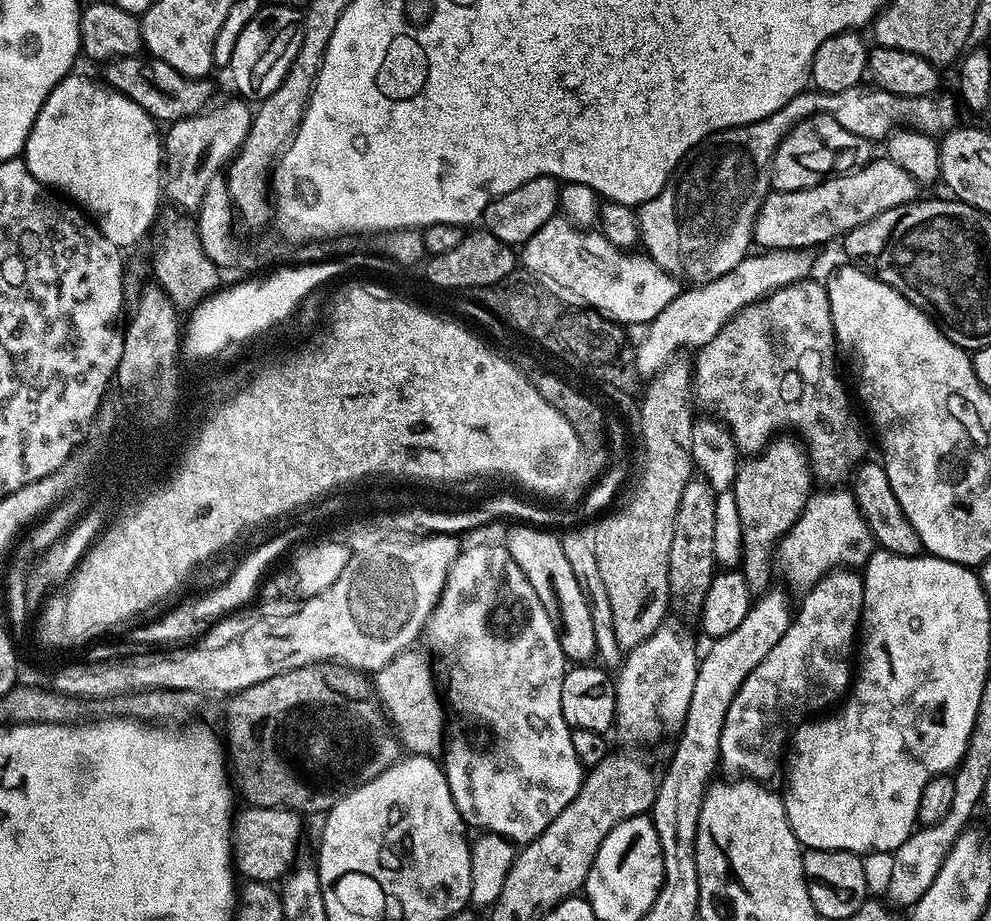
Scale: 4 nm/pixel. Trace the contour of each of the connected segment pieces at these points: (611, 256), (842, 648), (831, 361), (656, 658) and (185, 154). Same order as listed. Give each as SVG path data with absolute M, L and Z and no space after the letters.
M554 218L519 249L518 260L527 275L563 294L569 301L595 310L621 326L646 326L666 310L668 303L682 290L682 284L663 272L647 255L632 255L636 254L614 247L599 231L574 228L567 220Z
M838 567L803 593L801 600L804 601L795 609L794 619L778 646L754 666L734 702L730 702L718 759L728 774L768 782L776 767L779 764L781 767L793 732L813 714L823 713L827 704L835 705L849 691L854 679L854 649L864 614L861 573Z
M809 278L806 280L800 280L797 284L791 284L790 286L786 286L785 288L779 288L776 292L772 292L769 296L764 297L763 300L759 300L758 302L754 302L750 306L746 306L743 308L743 310L740 311L740 313L733 318L730 322L726 322L726 326L722 326L722 330L718 330L718 334L714 339L709 342L708 344L705 344L703 348L699 349L699 352L695 355L697 356L696 360L694 359L694 396L697 401L700 400L702 403L705 404L708 408L716 408L715 415L719 417L721 421L726 425L726 427L729 429L729 431L732 432L733 440L736 443L737 447L739 448L739 451L744 454L756 454L759 453L761 450L768 447L770 441L779 433L779 428L797 428L798 431L800 431L799 439L802 441L803 447L806 449L806 453L808 455L809 460L811 461L811 473L813 477L817 481L820 480L822 483L821 485L824 486L840 486L843 484L840 484L843 482L844 479L851 477L853 475L854 469L861 463L862 457L860 455L863 454L864 451L868 448L868 440L866 437L864 437L864 428L862 425L860 425L860 420L858 417L856 417L856 412L854 409L852 409L852 400L853 397L850 395L848 397L848 392L846 389L844 389L844 380L842 377L840 377L840 372L838 369L836 369L836 356L838 357L838 349L836 347L836 335L834 334L834 326L832 325L832 314L830 312L830 302L828 301L828 289L825 287L823 283L820 284L818 281L816 281L816 278Z
M672 622L665 623L664 627L658 629L650 638L646 638L646 642L642 642L636 648L631 649L623 657L622 663L618 669L618 675L616 676L614 683L616 686L616 723L614 725L614 732L617 732L622 739L625 740L625 745L628 746L640 746L636 744L648 744L651 740L656 740L660 736L660 716L677 716L677 721L684 721L688 717L688 707L690 706L690 694L694 694L694 682L696 681L696 669L698 667L698 652L692 649L692 640L683 632L680 628L675 628Z
M217 99L199 112L193 112L192 115L171 121L167 125L168 133L165 131L162 136L162 152L166 157L166 179L162 184L162 196L167 203L169 200L180 208L199 209L208 183L221 175L225 165L244 145L244 139L252 125L253 109L249 101L235 99Z

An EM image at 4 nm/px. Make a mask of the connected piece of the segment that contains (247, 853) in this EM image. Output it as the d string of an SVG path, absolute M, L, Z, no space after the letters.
M248 806L245 809L241 816L239 813L238 823L234 828L235 867L241 877L248 876L244 878L252 882L279 881L293 867L292 859L295 858L296 847L300 844L301 817L286 808Z

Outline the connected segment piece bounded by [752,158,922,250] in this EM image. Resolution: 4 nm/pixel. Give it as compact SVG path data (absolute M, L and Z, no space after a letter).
M874 158L865 168L857 168L850 172L845 172L843 176L829 176L818 186L807 188L806 190L794 190L793 192L769 191L767 198L762 202L762 206L756 215L756 224L752 227L752 234L755 243L761 249L770 248L803 248L812 250L815 244L824 244L827 240L843 238L850 230L870 222L878 214L882 214L891 208L897 208L903 204L908 204L911 200L917 199L921 195L921 185L916 183L902 166L894 166L894 162L887 158Z

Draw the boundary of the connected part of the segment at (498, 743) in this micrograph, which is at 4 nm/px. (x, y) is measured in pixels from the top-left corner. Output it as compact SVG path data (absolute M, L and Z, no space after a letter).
M503 543L476 544L473 548L465 547L450 566L444 588L437 598L437 604L425 623L422 640L423 643L428 643L448 663L449 705L447 704L447 707L450 712L450 707L452 707L452 712L456 717L453 720L451 717L450 720L450 731L447 733L446 747L443 749L445 752L442 767L444 776L448 779L450 794L458 806L460 816L464 819L465 825L477 824L480 830L494 832L514 842L532 840L538 834L542 834L542 830L546 830L546 826L550 826L550 822L554 822L554 818L558 818L558 814L562 814L562 810L566 810L566 806L570 806L572 799L580 793L580 786L586 775L578 754L574 750L572 729L568 727L566 718L562 718L562 710L560 709L566 661L560 645L558 625L552 613L542 606L538 594L534 594L534 586L530 586L530 582L526 582L526 574L522 574L522 570L518 570L518 562L514 562L514 558L510 558L507 547Z

